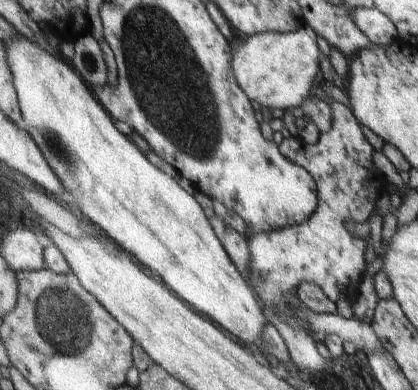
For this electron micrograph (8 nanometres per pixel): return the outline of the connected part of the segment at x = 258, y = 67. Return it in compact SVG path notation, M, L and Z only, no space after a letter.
M303 25L298 31L268 32L250 36L242 46L232 50L232 67L239 84L251 100L263 107L283 111L297 108L314 90L313 83L321 80L317 33L311 26Z

